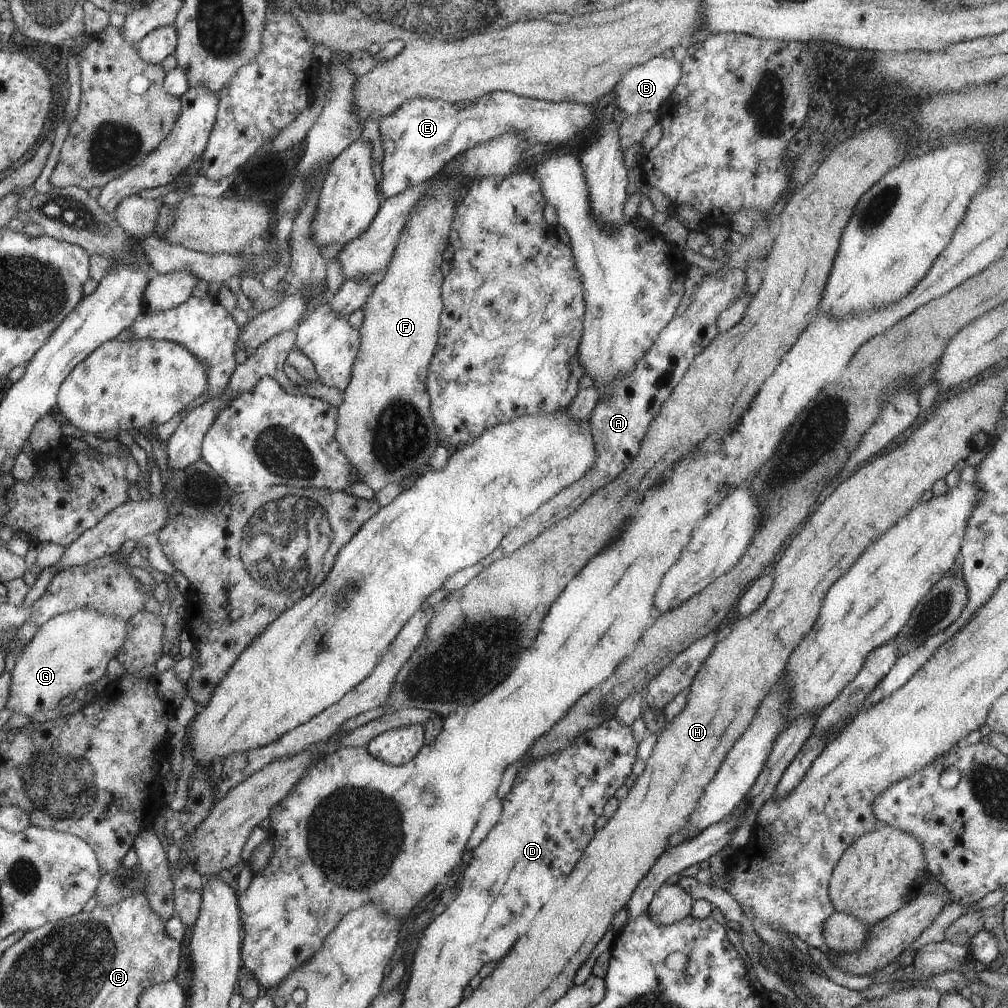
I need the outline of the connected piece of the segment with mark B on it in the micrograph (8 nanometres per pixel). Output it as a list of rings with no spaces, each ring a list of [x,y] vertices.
[[[654,57],[644,64],[632,67],[625,72],[614,88],[614,102],[619,117],[633,117],[638,113],[658,111],[660,106],[671,98],[681,77],[681,64],[674,58]]]

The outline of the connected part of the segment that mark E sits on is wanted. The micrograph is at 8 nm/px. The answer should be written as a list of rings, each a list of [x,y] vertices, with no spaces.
[[[494,91],[485,94],[476,101],[450,104],[441,100],[415,98],[405,102],[396,113],[392,113],[379,123],[383,142],[384,157],[382,165],[382,183],[380,196],[384,199],[404,193],[409,186],[430,181],[455,156],[480,143],[497,139],[504,133],[523,133],[523,138],[530,145],[566,144],[578,134],[588,129],[596,114],[592,105],[577,102],[554,102],[542,99],[521,97],[506,91]]]

